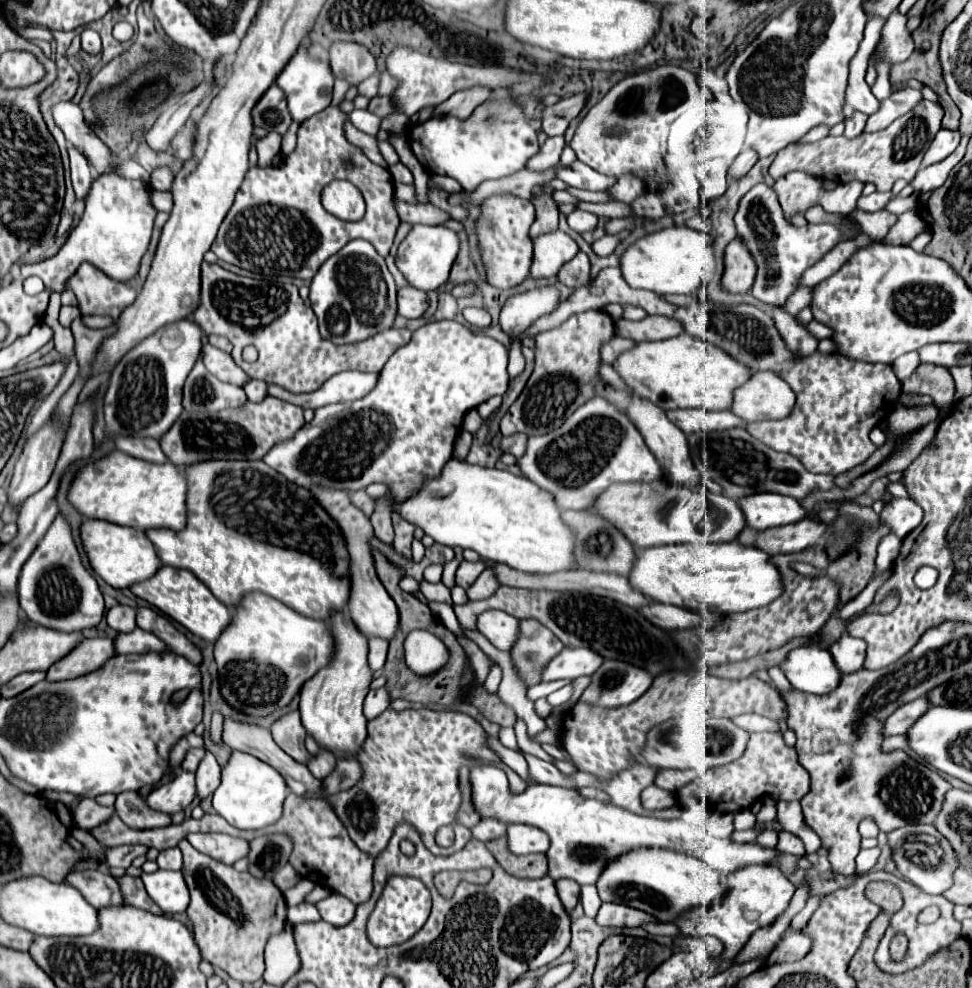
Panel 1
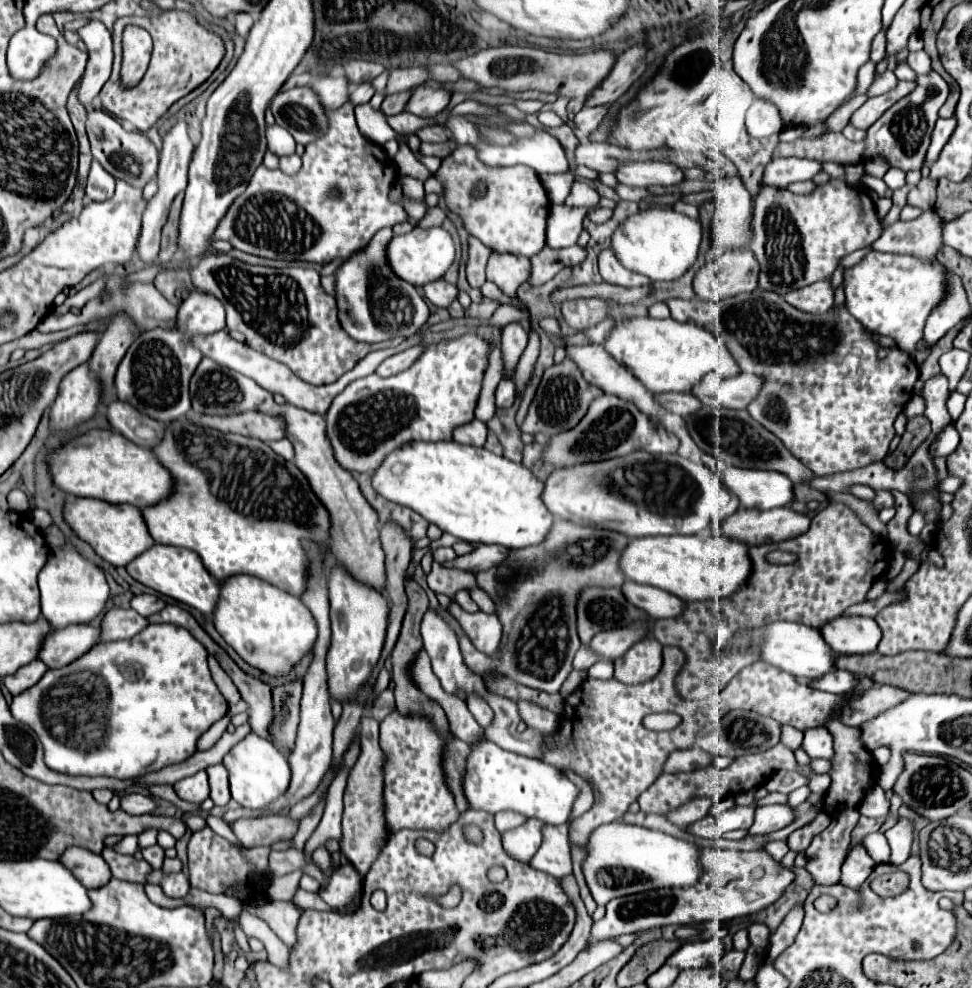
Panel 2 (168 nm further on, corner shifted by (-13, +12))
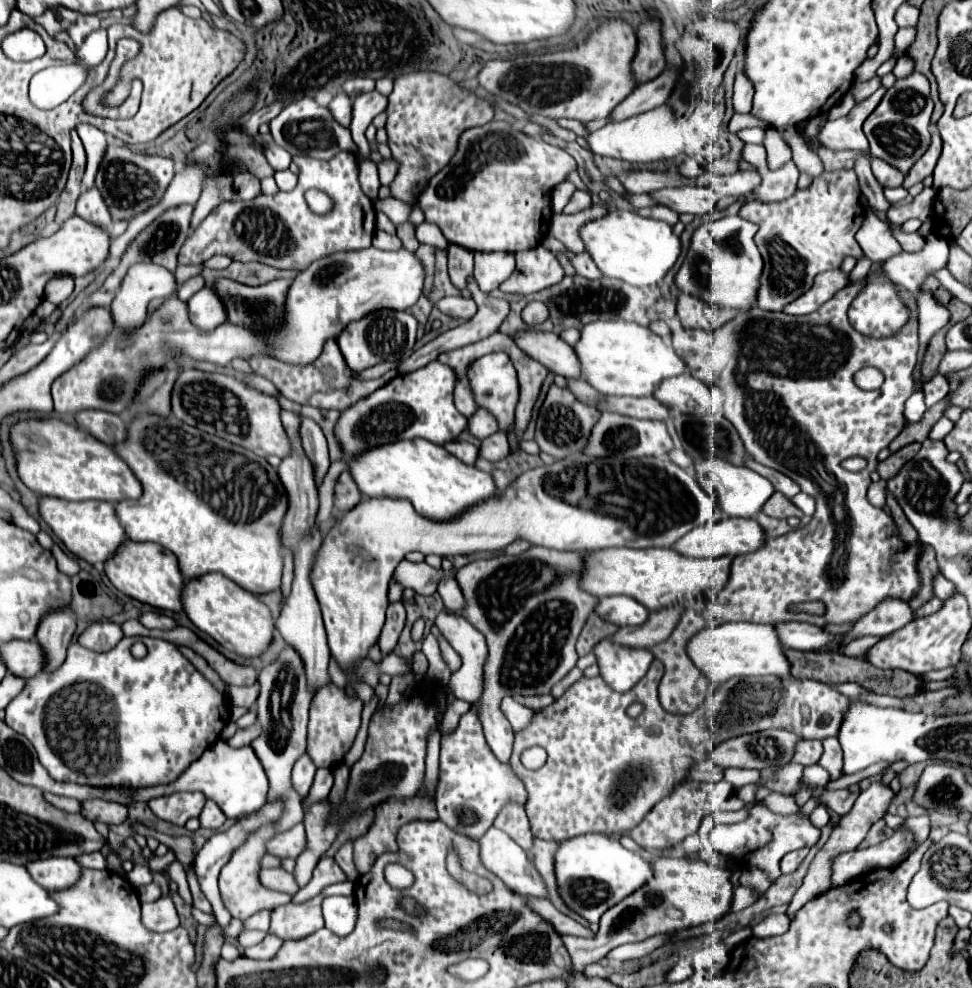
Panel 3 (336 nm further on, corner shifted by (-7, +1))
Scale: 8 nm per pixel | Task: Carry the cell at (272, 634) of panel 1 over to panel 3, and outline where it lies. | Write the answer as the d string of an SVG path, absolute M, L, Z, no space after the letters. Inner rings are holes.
M208 574L198 580L190 580L182 592L184 612L194 622L196 628L212 636L220 646L226 650L244 656L244 658L258 658L262 656L274 638L274 618L270 608L260 602L254 594L246 592L244 588L236 586L232 580L220 574Z

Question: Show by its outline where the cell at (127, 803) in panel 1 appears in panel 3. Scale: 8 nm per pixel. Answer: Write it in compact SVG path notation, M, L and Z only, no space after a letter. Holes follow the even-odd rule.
M86 800L82 802L82 814L90 820L100 820L106 824L122 824L128 820L128 808L108 800Z

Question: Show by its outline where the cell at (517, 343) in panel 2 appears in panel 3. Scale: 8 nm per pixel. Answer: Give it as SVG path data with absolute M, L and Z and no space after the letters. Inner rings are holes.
M492 352L492 354L478 358L470 366L468 378L470 378L470 386L474 390L476 404L482 406L482 408L488 408L496 416L500 430L506 432L506 428L514 420L514 408L516 408L516 402L518 402L518 380L516 380L516 370L512 366L510 356L504 354L504 352Z

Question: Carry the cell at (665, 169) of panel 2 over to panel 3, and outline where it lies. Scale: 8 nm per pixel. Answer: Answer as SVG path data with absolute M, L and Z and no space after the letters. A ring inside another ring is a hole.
M680 186L680 188L662 188L652 190L650 198L656 204L668 206L674 212L688 212L688 214L708 214L714 212L718 202L716 194L708 186Z

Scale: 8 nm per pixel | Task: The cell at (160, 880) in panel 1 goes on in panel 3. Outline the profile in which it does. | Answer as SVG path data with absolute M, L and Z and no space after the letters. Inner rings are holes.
M170 894L162 896L160 900L152 902L150 906L142 906L142 924L148 930L156 930L156 932L174 930L180 924Z

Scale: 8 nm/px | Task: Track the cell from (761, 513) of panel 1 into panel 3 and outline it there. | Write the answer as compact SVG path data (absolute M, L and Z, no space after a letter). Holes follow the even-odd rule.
M706 458L702 462L694 464L694 470L698 474L700 484L704 486L704 478L708 478L708 482L714 486L716 490L716 498L720 502L722 498L722 512L726 516L736 516L736 518L752 518L754 514L758 514L762 510L762 506L768 502L768 498L774 494L774 486L770 480L766 480L764 476L760 476L758 472L750 470L750 468L742 468L742 466L734 466L730 462L724 462L720 458Z

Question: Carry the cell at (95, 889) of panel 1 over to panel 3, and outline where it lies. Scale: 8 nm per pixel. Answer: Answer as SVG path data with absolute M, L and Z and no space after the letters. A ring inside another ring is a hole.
M48 858L26 866L32 878L50 892L72 888L82 874L80 864L74 858Z

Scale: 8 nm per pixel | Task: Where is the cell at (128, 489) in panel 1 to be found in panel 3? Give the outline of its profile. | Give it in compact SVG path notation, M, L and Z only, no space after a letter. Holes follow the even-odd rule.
M48 418L48 420L28 420L18 422L12 430L12 442L16 448L18 460L18 476L20 480L38 496L52 496L60 500L104 500L118 504L122 500L138 500L142 496L142 484L128 468L128 464L114 452L112 446L106 446L98 438L92 438L86 430L74 428L62 420Z

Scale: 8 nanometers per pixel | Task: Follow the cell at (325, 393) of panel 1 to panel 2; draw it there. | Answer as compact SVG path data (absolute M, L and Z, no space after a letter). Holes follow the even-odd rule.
M414 345L410 349L404 349L404 351L388 357L386 361L382 361L380 367L376 369L376 373L380 377L392 377L392 375L396 375L400 371L406 371L414 363L414 359L418 359L422 353L424 353L422 345Z

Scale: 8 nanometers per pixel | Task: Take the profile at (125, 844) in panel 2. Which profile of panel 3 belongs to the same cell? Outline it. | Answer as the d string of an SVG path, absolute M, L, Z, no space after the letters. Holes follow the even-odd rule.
M92 852L92 854L82 854L76 858L76 862L84 868L96 868L96 870L106 870L106 858L102 856L102 852Z

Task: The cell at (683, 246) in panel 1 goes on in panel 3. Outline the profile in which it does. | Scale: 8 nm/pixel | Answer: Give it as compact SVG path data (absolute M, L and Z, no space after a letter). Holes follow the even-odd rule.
M616 210L600 220L588 222L580 230L580 236L586 242L588 254L594 258L604 276L624 280L632 286L652 286L662 282L666 272L670 272L676 264L682 250L680 238L674 234L670 224L644 218L634 210Z

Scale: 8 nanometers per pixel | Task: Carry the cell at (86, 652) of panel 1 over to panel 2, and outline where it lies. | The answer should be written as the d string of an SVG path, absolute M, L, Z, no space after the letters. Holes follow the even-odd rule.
M68 625L64 629L52 629L42 641L38 659L42 659L42 663L46 663L50 669L60 669L78 659L80 655L84 655L90 647L94 647L96 641L98 641L98 629L92 625Z

